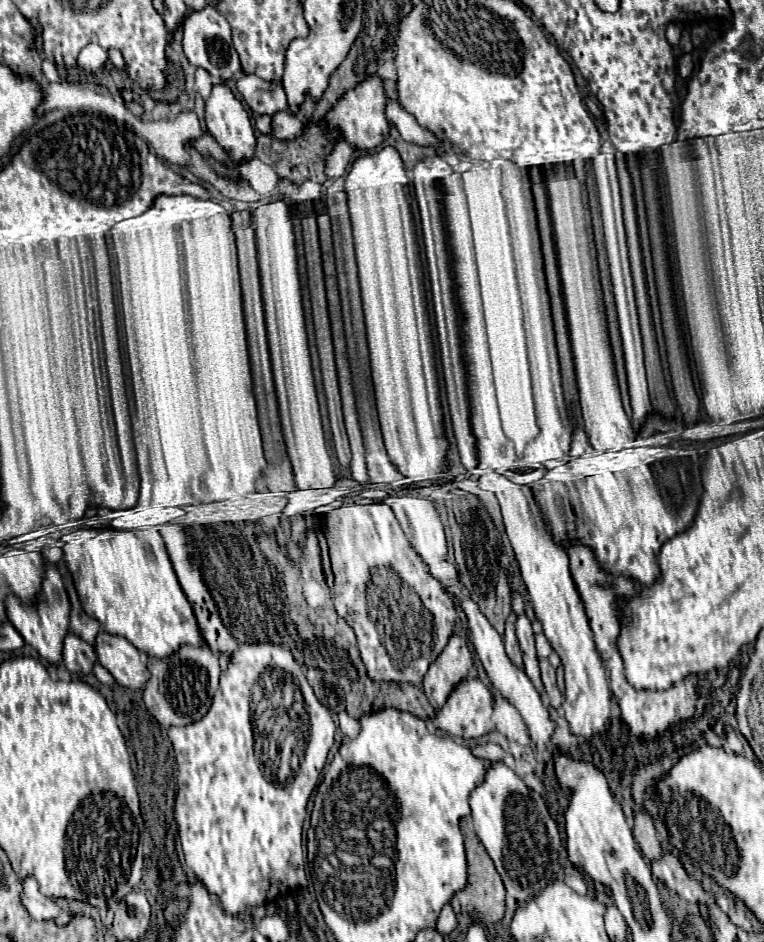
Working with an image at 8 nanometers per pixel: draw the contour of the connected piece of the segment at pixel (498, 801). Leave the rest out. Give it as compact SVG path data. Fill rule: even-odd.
M504 762L488 766L484 782L470 792L470 820L486 846L506 892L516 902L526 902L546 888L550 876L550 838L546 822L552 822L540 794L530 790Z

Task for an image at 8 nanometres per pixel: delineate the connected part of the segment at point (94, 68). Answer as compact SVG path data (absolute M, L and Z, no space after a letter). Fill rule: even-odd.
M88 44L80 54L78 54L78 68L86 74L94 74L102 70L108 62L108 50L102 48L100 44Z

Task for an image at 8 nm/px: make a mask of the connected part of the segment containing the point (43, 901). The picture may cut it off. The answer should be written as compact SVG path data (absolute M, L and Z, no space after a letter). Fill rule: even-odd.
M32 876L22 880L22 904L28 914L36 920L56 920L58 924L66 924L70 920L70 912L66 912L62 902L56 902L38 890L38 884Z

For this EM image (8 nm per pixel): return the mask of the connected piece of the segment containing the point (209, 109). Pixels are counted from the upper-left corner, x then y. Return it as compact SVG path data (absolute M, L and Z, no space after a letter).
M224 82L212 86L210 98L204 100L204 110L206 110L206 126L208 126L208 132L230 154L232 162L234 164L240 164L244 160L250 160L254 156L254 148L256 148L254 130L252 130L248 112L244 110L244 104L234 96L234 92Z

